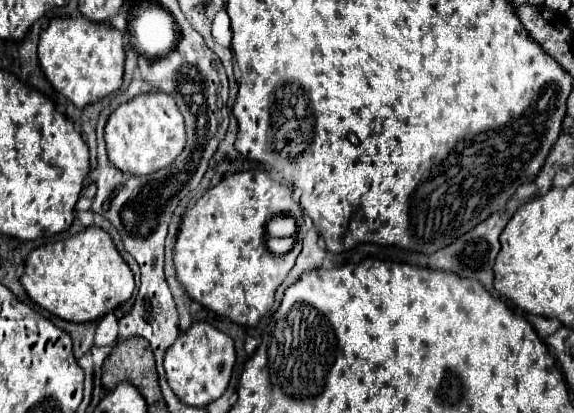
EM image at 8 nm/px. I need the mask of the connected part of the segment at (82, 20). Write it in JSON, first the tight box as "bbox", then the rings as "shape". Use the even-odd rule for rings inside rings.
{"bbox":[38,17,124,107],"shape":[[[56,17],[38,41],[38,61],[46,79],[76,107],[86,107],[118,91],[124,75],[124,59],[124,33],[86,17]]]}

